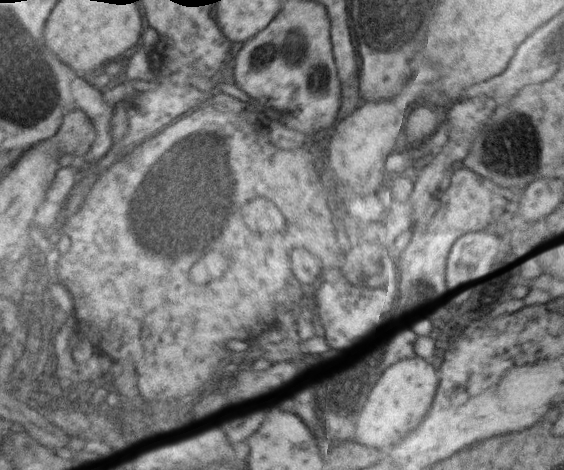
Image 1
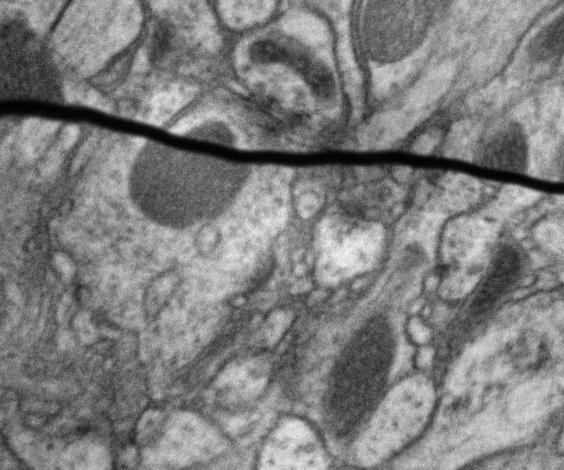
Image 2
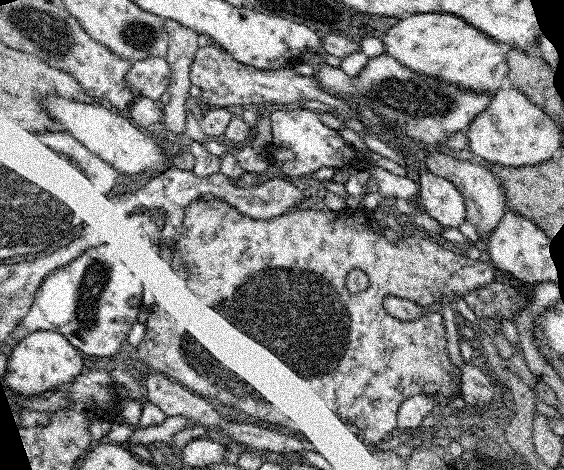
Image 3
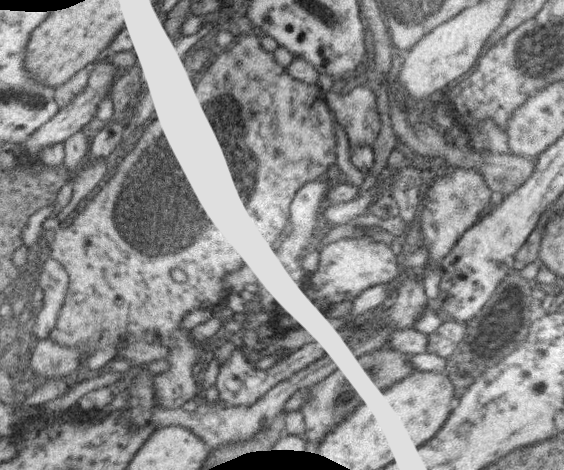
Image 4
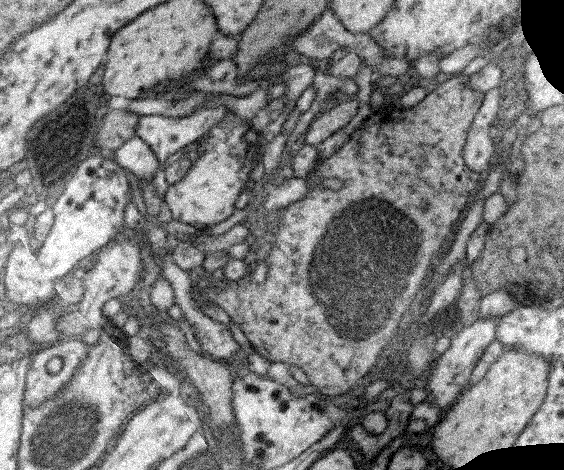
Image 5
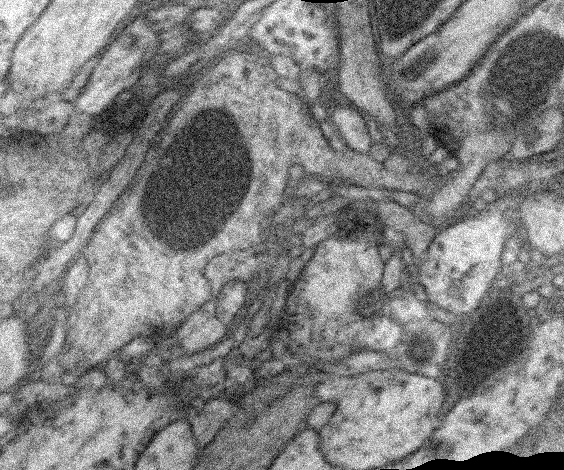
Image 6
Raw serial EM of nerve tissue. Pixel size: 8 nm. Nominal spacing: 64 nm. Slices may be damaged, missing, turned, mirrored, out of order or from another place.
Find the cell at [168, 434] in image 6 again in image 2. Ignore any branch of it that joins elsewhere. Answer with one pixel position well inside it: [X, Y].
[183, 441]

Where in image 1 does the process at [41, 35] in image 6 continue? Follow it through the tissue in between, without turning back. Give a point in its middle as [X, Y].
[101, 17]

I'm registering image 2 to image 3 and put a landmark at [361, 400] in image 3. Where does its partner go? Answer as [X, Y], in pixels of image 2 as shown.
[94, 220]

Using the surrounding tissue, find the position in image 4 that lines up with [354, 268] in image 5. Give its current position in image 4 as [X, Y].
[176, 199]

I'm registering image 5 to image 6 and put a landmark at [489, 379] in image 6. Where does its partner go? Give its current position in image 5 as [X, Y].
[60, 101]

